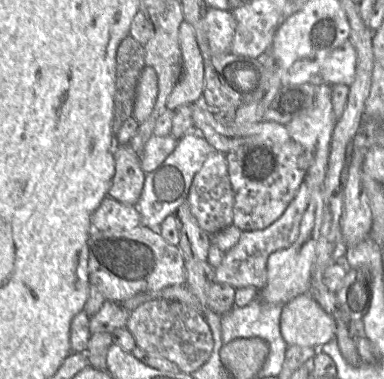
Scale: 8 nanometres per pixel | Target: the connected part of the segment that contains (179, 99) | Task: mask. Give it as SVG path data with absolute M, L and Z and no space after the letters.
M183 21L178 39L182 54L183 75L173 88L166 102L166 109L176 110L182 105L202 103L204 91L204 61L193 27Z

